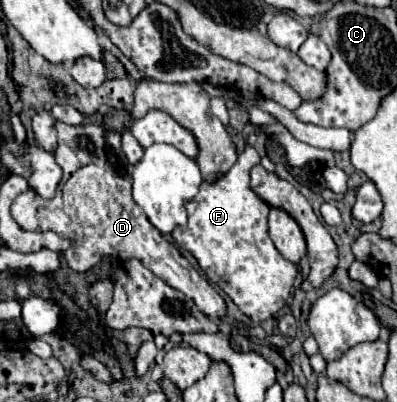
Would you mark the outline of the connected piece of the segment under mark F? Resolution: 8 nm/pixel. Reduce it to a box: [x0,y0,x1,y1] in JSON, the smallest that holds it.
[172,145,298,323]

